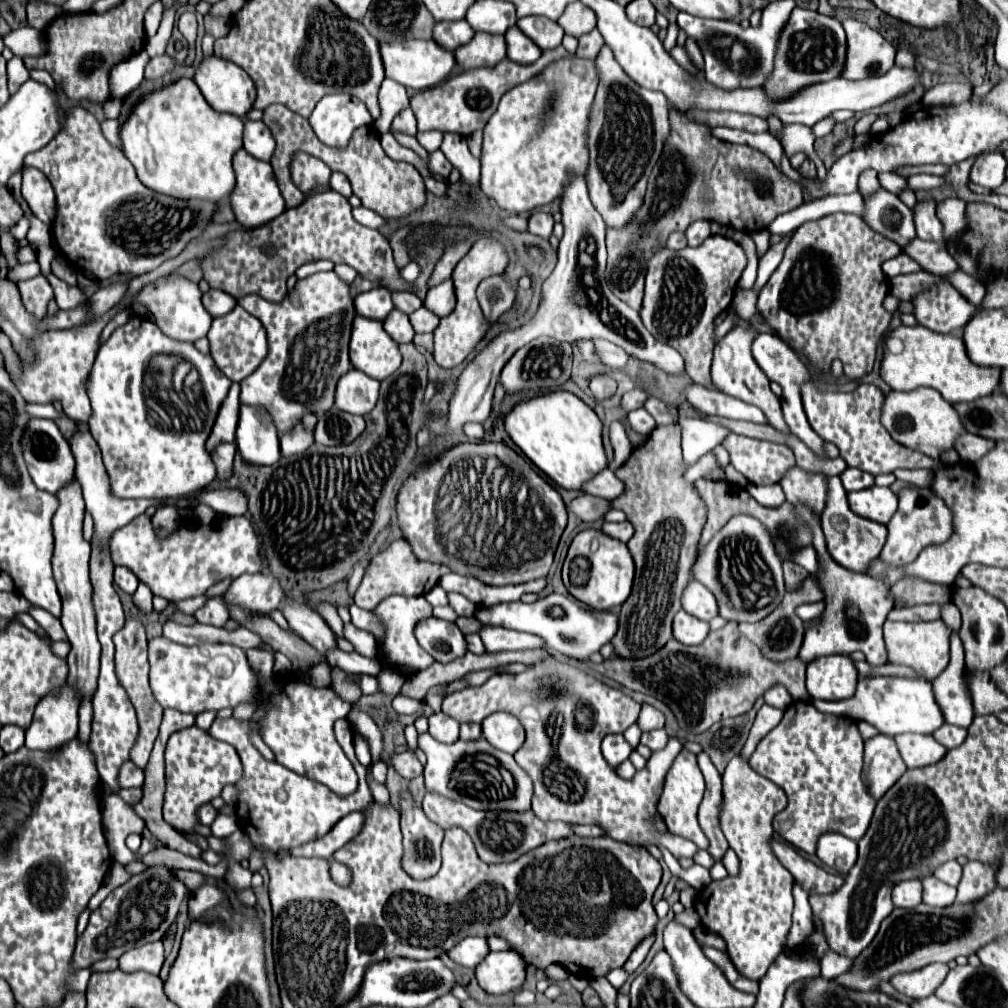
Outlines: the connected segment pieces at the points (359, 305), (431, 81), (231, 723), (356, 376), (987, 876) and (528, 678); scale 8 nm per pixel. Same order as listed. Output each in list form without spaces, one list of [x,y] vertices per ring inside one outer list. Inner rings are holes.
[[[372,288],[368,292],[358,294],[354,298],[354,306],[360,316],[372,318],[372,320],[384,320],[390,314],[390,310],[394,308],[390,290],[386,290],[386,288]]]
[[[412,40],[412,42],[380,42],[380,56],[384,62],[386,78],[412,88],[412,90],[426,90],[446,80],[450,70],[454,68],[456,60],[454,54],[440,48],[434,40]]]
[[[216,718],[208,730],[208,734],[216,740],[224,740],[230,746],[236,748],[242,766],[244,766],[244,778],[240,778],[236,786],[238,790],[238,800],[236,800],[236,816],[238,816],[238,824],[242,828],[244,834],[248,834],[248,838],[252,840],[252,854],[248,858],[250,862],[250,872],[258,872],[264,866],[264,854],[266,852],[288,852],[290,848],[296,848],[304,842],[312,842],[312,838],[322,838],[324,834],[328,834],[328,830],[332,830],[332,826],[346,814],[354,812],[354,810],[362,810],[366,806],[370,806],[372,802],[372,794],[370,788],[366,784],[366,768],[356,760],[354,756],[354,732],[352,726],[346,718],[336,720],[334,726],[334,734],[338,744],[342,746],[344,754],[348,756],[348,760],[352,762],[356,774],[358,774],[358,790],[350,796],[340,798],[338,794],[330,792],[324,784],[320,782],[312,782],[310,778],[304,778],[288,768],[284,768],[278,762],[266,760],[256,746],[250,741],[250,733],[252,730],[260,732],[258,722],[240,722],[236,718]]]
[[[352,368],[348,374],[340,378],[336,384],[336,398],[334,404],[350,414],[368,414],[378,400],[380,382],[366,376],[364,372]]]
[[[968,862],[964,866],[964,876],[958,884],[956,902],[978,902],[986,894],[990,894],[996,888],[996,872],[998,866],[984,864],[984,862]]]
[[[550,658],[550,660],[530,666],[522,674],[494,674],[480,688],[466,688],[466,690],[454,692],[454,694],[446,696],[442,702],[442,712],[448,714],[450,718],[456,718],[456,722],[460,722],[460,724],[462,722],[482,722],[486,716],[490,716],[492,712],[498,712],[498,710],[512,712],[526,730],[526,742],[514,754],[514,758],[516,758],[518,766],[524,768],[524,772],[534,782],[532,812],[540,820],[560,820],[560,822],[568,822],[568,824],[594,824],[594,826],[602,828],[606,832],[606,836],[610,836],[618,842],[626,842],[626,844],[640,846],[640,848],[646,848],[648,844],[654,844],[658,848],[662,846],[662,848],[670,850],[674,854],[674,858],[680,858],[680,856],[692,858],[696,854],[698,848],[694,846],[694,842],[688,842],[686,838],[680,838],[670,832],[658,832],[652,826],[652,818],[656,816],[656,804],[658,804],[656,792],[658,792],[658,796],[662,794],[662,784],[664,784],[666,772],[670,770],[674,758],[682,750],[682,743],[676,737],[670,738],[662,750],[653,752],[646,768],[640,770],[632,780],[620,778],[616,774],[616,770],[612,766],[608,766],[606,760],[602,758],[602,752],[600,752],[602,738],[606,734],[622,734],[638,718],[640,704],[634,702],[630,696],[602,684],[594,676],[590,676],[570,664]],[[532,684],[540,686],[542,692],[536,692],[532,696],[532,692],[528,692],[530,690],[528,686],[532,686]]]

